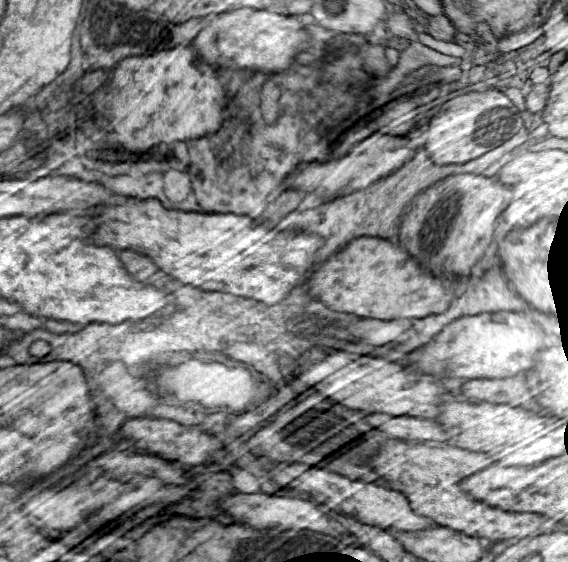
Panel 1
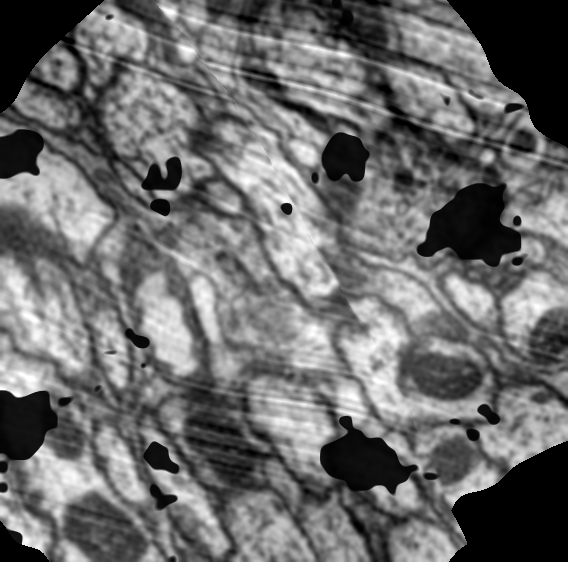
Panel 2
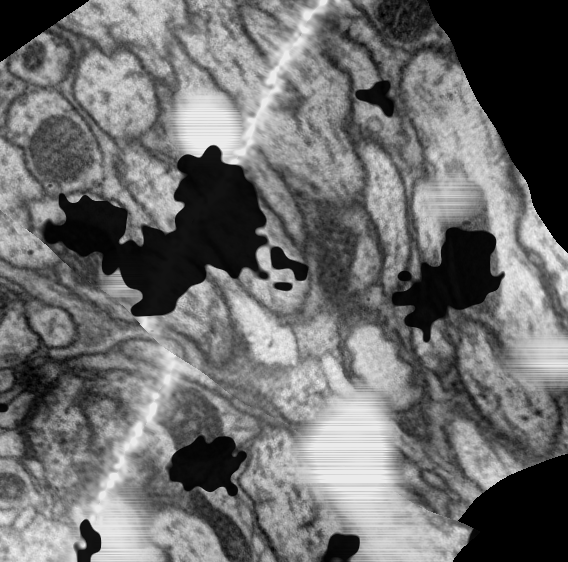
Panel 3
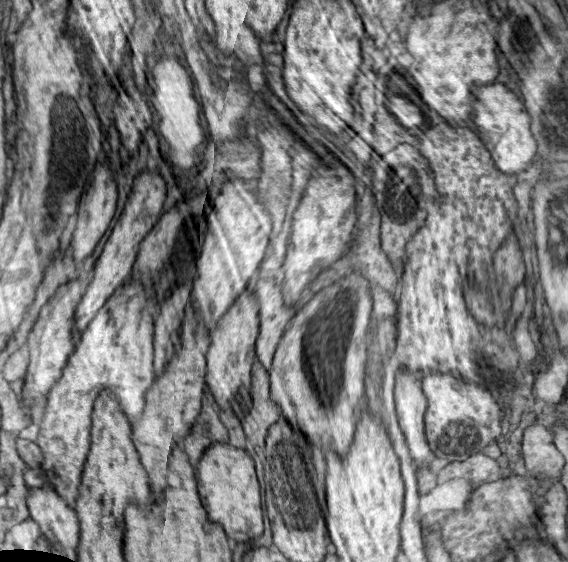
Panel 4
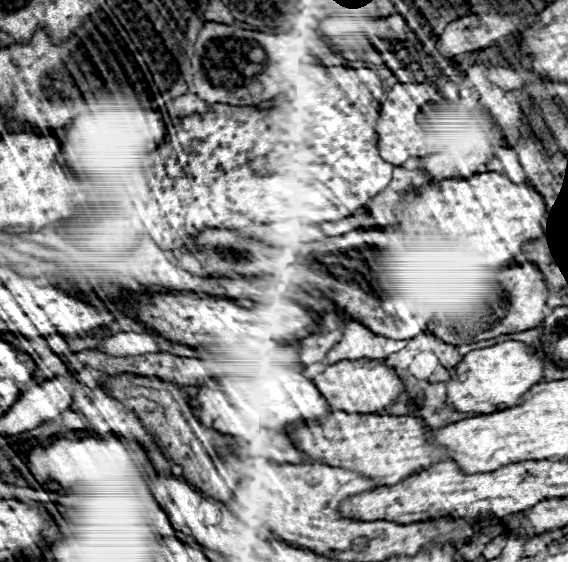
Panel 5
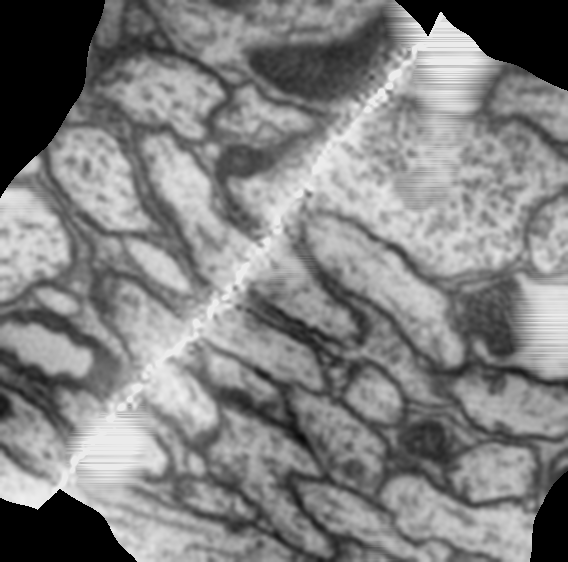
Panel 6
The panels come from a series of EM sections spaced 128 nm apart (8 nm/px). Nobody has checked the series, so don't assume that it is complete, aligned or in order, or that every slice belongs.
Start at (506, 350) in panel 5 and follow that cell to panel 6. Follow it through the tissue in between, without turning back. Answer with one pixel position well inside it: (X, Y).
(493, 471)

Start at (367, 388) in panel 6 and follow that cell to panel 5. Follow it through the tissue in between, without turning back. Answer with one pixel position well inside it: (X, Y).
(360, 386)

